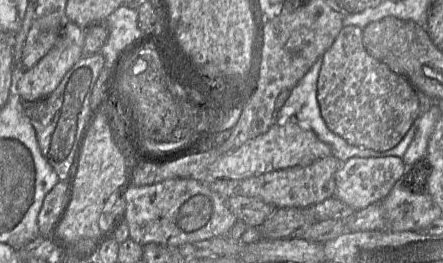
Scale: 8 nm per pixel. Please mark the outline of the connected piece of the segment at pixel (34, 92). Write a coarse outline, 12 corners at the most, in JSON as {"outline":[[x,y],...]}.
{"outline":[[65,21],[52,49],[18,78],[22,101],[51,94],[83,57],[84,29]]}

